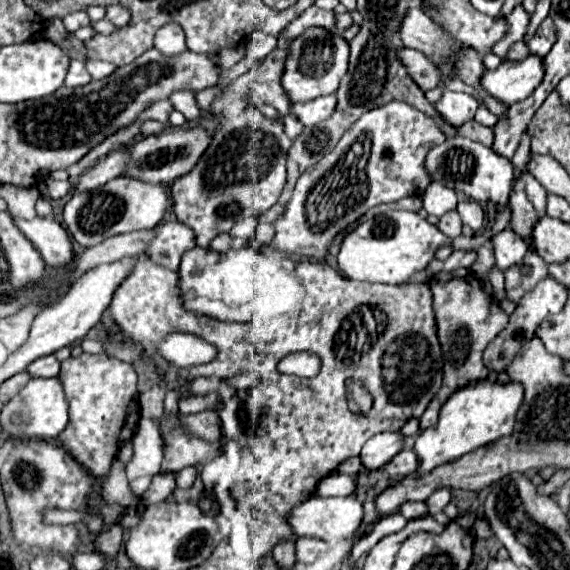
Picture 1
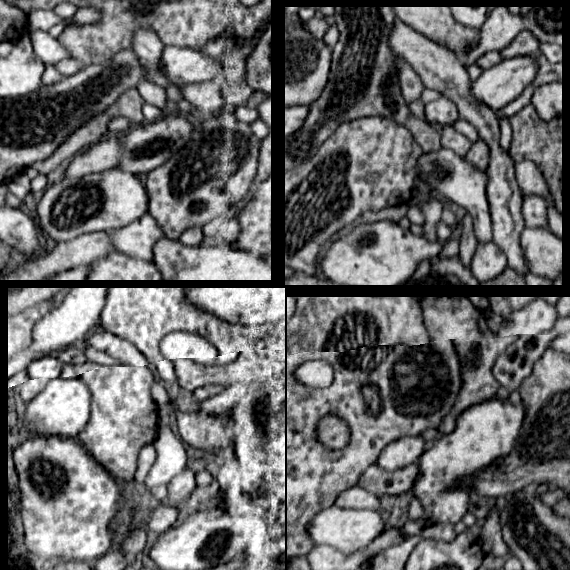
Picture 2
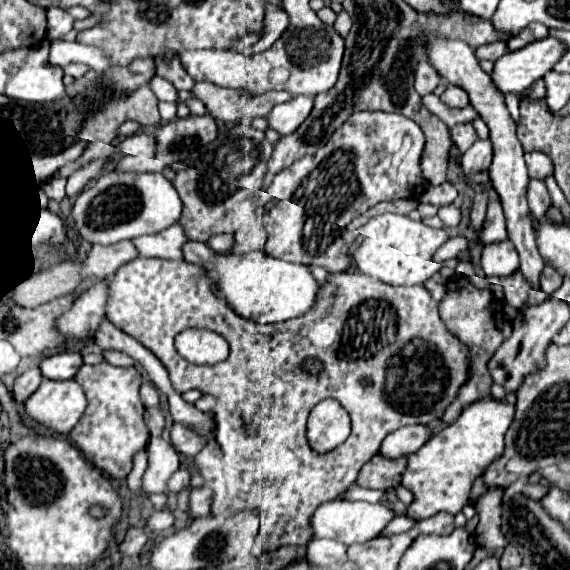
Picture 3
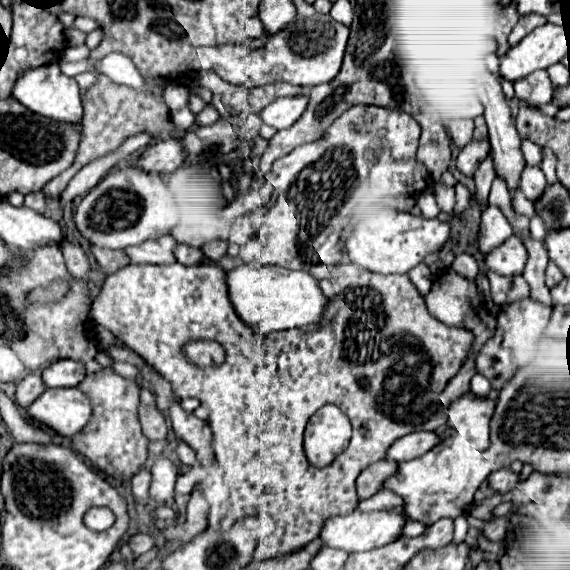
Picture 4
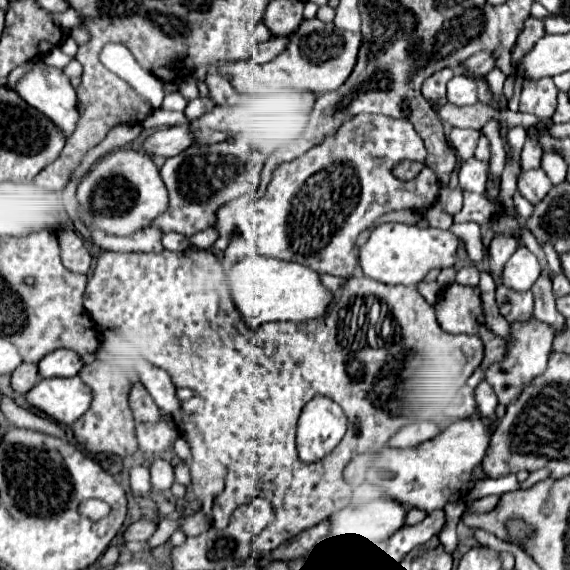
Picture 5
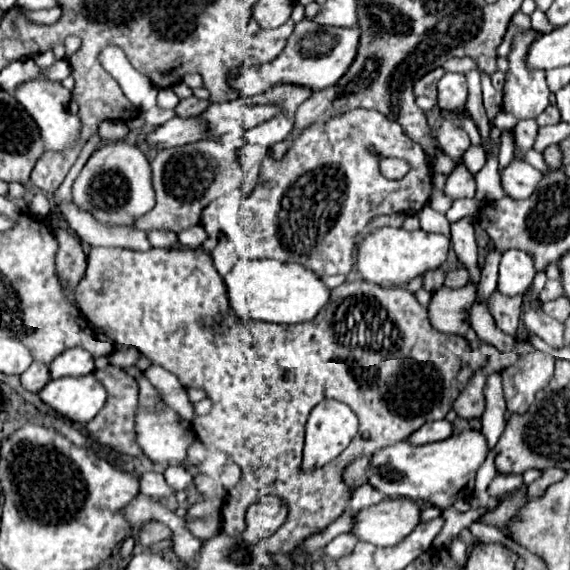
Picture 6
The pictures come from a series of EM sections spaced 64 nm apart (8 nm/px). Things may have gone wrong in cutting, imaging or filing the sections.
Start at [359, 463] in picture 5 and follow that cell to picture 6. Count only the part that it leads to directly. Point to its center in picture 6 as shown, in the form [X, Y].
[356, 475]

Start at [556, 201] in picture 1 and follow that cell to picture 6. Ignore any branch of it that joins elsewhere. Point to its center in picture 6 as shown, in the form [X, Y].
[519, 179]

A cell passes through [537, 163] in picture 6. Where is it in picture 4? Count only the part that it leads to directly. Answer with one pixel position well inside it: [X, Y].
[549, 163]

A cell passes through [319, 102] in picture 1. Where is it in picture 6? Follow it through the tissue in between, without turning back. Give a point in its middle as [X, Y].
[267, 134]

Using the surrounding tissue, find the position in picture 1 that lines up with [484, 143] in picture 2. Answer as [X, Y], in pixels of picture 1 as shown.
[503, 135]

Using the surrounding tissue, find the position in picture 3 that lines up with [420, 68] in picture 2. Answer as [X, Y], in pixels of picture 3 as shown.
[431, 58]

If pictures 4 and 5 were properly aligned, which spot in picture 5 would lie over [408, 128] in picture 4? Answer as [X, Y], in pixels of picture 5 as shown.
[415, 138]

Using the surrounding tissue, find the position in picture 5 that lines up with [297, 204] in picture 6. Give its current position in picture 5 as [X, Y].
[306, 205]

